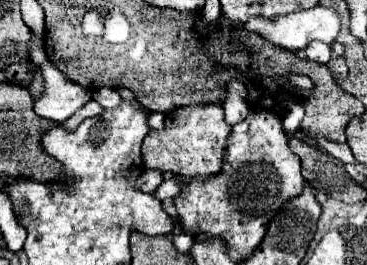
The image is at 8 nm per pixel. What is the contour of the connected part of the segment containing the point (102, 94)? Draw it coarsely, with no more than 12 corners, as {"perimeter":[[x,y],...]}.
{"perimeter":[[113,88],[92,92],[92,99],[104,108],[119,106],[121,95]]}

